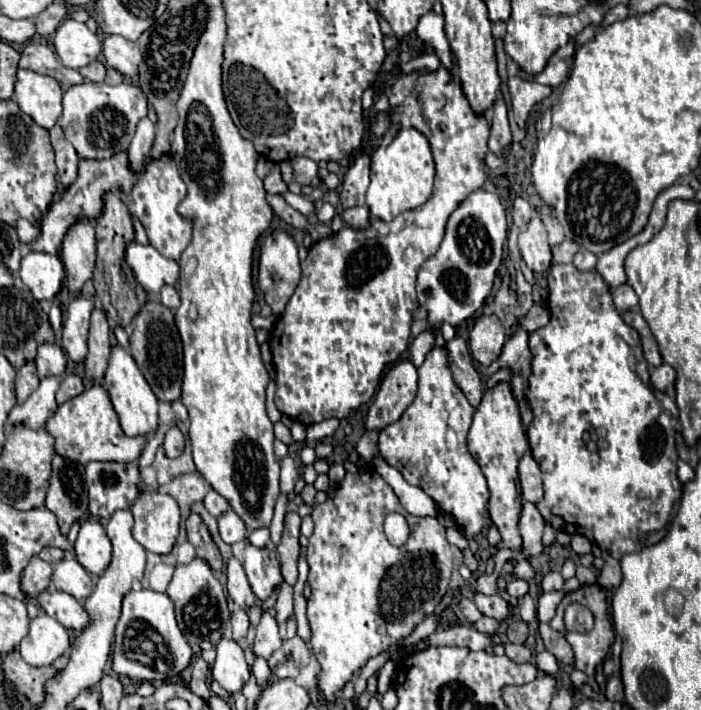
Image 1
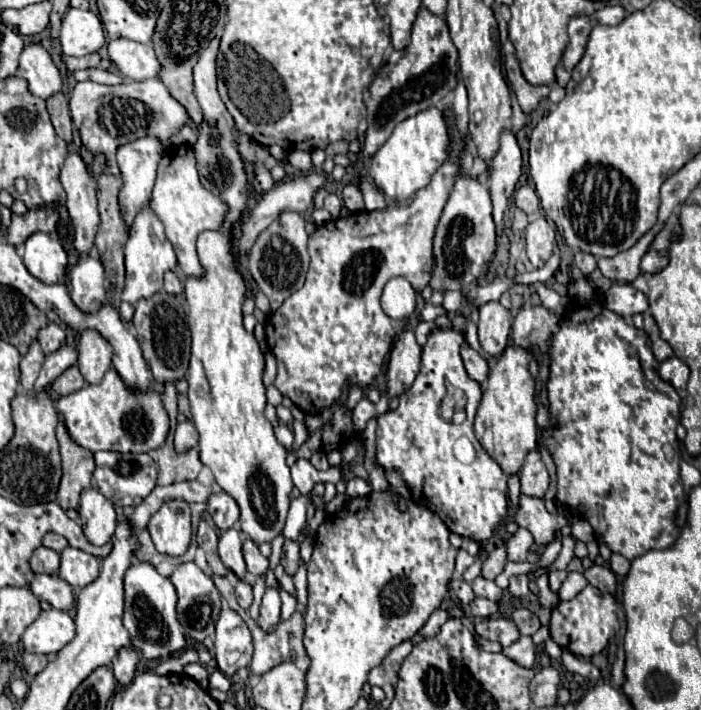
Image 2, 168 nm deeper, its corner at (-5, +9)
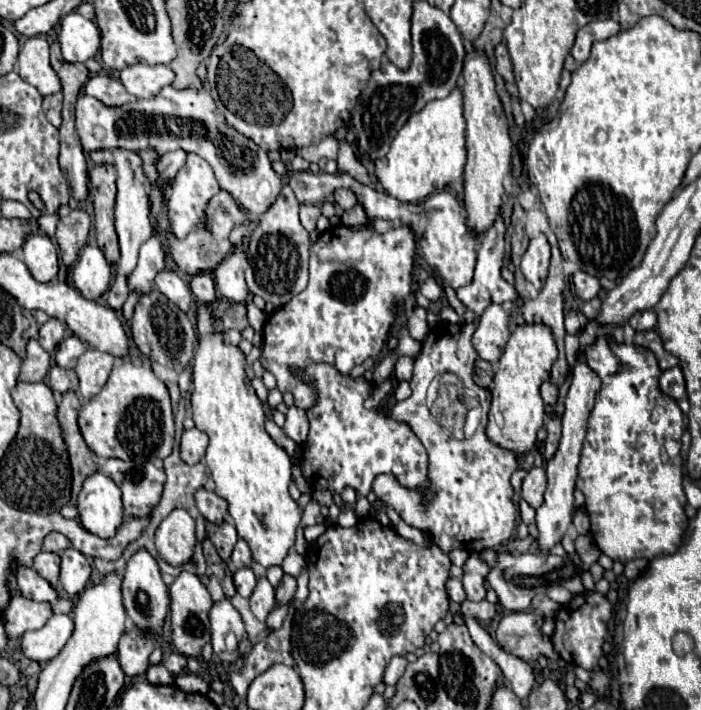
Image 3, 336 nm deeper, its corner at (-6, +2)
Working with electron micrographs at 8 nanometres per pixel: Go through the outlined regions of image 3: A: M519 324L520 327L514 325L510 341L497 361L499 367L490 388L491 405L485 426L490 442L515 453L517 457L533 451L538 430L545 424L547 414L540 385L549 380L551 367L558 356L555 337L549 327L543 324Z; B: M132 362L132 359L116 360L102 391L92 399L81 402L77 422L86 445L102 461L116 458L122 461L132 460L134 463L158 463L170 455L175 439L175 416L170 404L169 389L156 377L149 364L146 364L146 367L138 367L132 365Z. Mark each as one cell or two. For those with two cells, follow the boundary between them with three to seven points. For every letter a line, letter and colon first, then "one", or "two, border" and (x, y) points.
A: one
B: one

